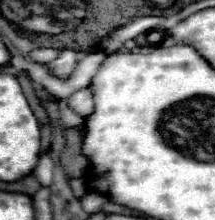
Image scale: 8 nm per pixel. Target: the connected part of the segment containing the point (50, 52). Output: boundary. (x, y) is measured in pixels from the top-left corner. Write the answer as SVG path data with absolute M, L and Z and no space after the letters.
M33 49L29 53L29 59L33 59L35 63L41 63L41 65L47 65L53 59L57 59L57 55L59 55L57 49Z

